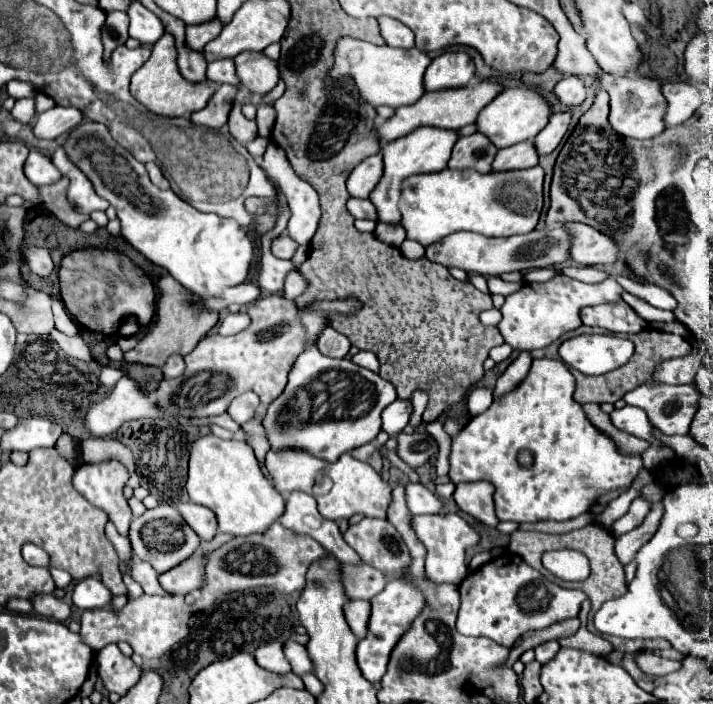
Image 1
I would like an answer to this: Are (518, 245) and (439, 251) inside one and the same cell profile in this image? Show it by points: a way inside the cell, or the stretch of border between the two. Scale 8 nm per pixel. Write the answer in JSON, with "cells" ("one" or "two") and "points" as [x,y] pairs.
{"cells":"one","points":[[479,243]]}

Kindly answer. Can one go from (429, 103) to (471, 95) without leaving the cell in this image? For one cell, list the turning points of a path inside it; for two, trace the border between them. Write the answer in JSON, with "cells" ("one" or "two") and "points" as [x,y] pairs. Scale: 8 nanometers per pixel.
{"cells":"one","points":[[450,98]]}

